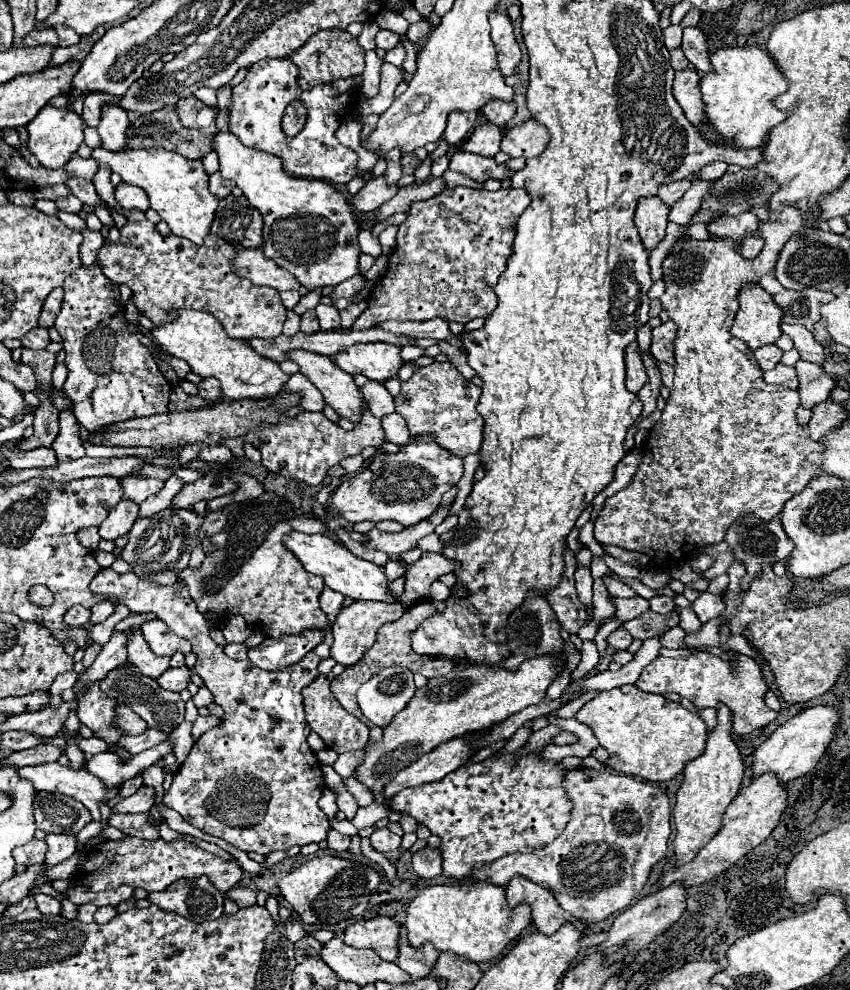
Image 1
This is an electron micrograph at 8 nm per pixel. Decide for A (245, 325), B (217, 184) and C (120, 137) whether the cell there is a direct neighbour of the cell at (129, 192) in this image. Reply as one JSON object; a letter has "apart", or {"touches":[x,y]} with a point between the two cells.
{"A":{"touches":[132,208]},"B":"apart","C":"apart"}

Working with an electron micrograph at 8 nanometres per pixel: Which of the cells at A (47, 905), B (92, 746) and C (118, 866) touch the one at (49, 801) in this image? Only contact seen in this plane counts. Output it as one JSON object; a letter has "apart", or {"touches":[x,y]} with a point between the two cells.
{"A":"apart","B":"apart","C":"apart"}

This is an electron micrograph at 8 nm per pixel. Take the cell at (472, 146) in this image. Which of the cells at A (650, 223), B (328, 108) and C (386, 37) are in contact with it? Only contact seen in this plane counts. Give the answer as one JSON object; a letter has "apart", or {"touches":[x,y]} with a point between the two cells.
{"A":"apart","B":"apart","C":"apart"}

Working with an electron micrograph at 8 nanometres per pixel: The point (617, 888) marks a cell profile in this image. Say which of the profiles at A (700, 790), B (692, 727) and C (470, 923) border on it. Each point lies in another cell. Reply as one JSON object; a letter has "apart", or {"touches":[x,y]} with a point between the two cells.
{"A":{"touches":[671,810]},"B":{"touches":[633,775]},"C":{"touches":[488,882]}}

